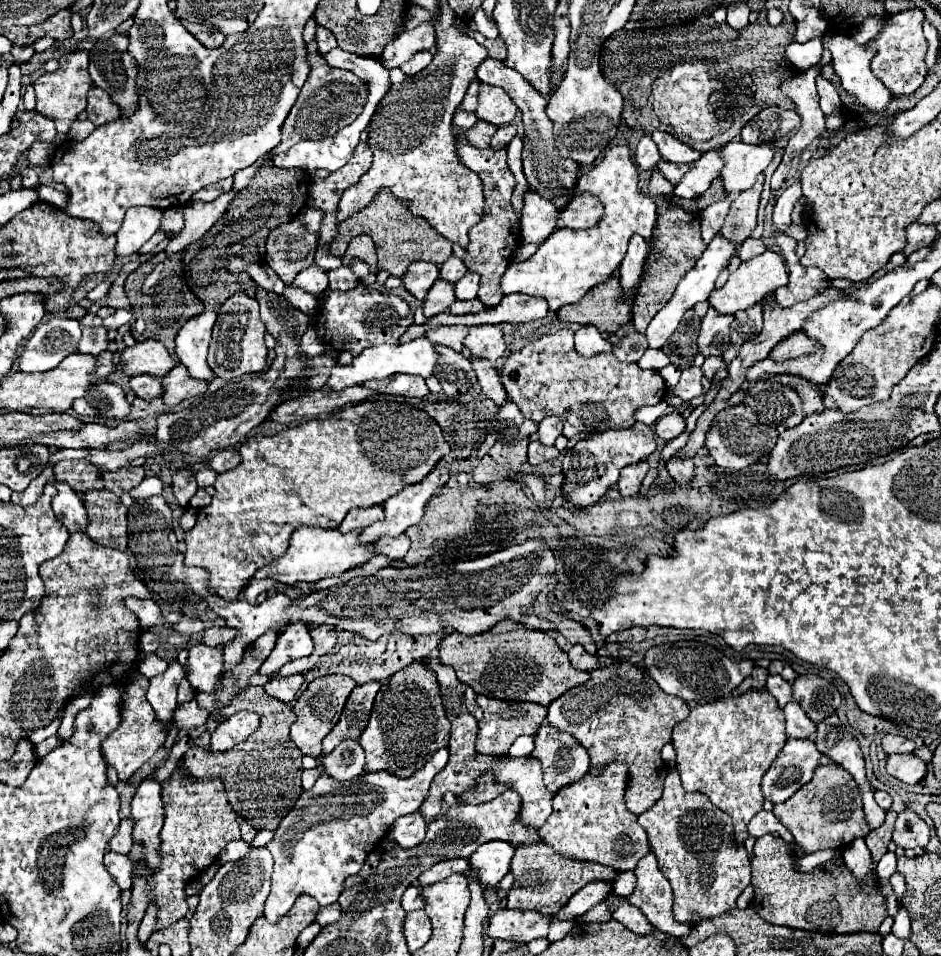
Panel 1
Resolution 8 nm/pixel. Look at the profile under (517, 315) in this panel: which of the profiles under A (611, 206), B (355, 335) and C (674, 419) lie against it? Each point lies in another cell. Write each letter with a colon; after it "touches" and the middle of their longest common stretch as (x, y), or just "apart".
A: touches (531, 294)
B: touches (405, 331)
C: apart

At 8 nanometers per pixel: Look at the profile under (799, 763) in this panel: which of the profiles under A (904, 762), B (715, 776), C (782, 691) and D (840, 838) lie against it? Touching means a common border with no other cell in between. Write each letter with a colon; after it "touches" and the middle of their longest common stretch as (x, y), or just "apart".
A: apart
B: touches (768, 768)
C: apart
D: touches (798, 788)

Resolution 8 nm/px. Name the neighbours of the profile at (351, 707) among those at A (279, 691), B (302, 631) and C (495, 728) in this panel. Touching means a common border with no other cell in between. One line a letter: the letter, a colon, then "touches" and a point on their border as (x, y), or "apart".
A: apart
B: apart
C: apart

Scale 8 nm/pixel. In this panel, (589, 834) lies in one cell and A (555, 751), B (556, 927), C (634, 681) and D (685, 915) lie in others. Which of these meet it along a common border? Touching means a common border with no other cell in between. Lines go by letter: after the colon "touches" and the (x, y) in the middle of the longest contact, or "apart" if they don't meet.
A: touches (571, 783)
B: apart
C: touches (625, 785)
D: touches (644, 831)

